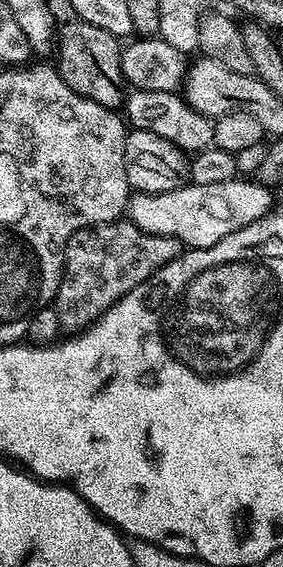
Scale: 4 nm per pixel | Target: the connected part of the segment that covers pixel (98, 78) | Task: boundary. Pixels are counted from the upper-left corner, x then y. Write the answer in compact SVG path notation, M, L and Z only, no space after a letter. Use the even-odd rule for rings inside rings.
M75 20L72 26L60 25L57 34L62 39L57 46L57 55L59 54L57 69L65 80L65 84L69 84L73 92L105 108L118 111L125 102L125 90L115 86L115 77L118 79L121 74L120 59L115 55L121 46L120 39L104 30L96 30L95 27L82 20ZM93 36L95 36L95 43L87 42ZM63 38L67 42L63 42ZM113 52L114 56L111 55Z

